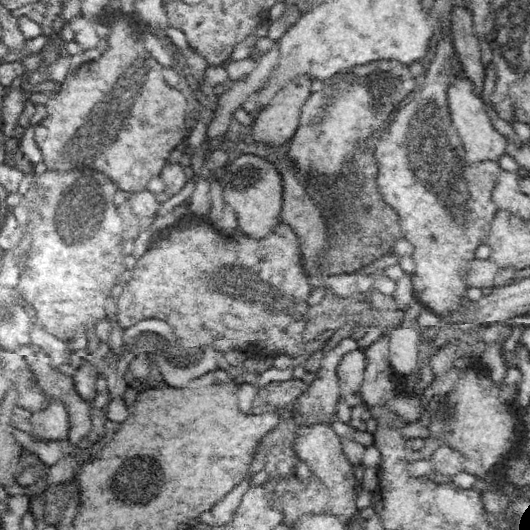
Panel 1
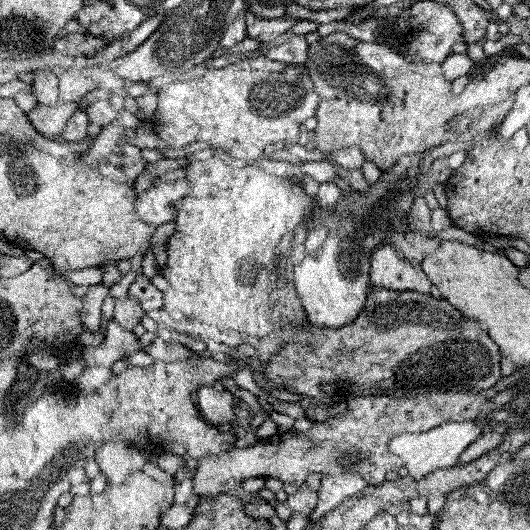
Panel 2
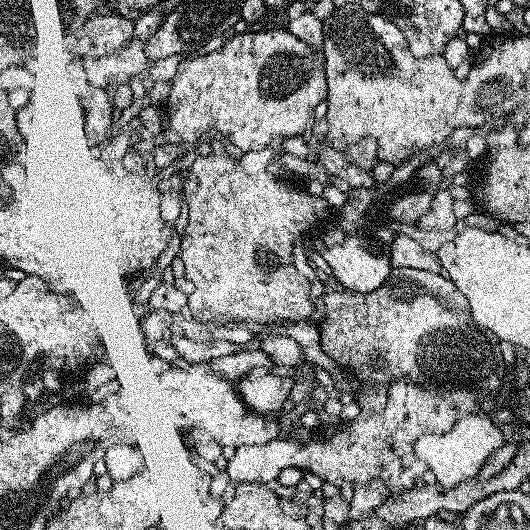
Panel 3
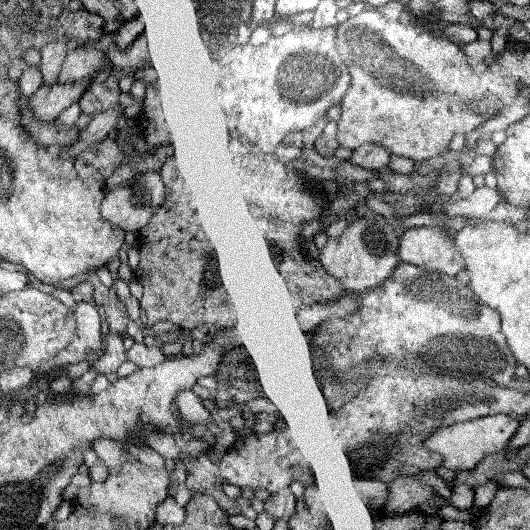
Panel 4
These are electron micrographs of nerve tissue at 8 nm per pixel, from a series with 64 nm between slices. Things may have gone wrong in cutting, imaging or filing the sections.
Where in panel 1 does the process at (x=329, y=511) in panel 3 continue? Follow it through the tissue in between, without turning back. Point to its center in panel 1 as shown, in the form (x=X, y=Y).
(x=481, y=273)

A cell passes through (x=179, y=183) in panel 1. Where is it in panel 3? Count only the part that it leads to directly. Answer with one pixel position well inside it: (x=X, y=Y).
(x=365, y=154)

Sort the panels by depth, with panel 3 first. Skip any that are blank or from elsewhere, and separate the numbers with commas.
3, 2, 4, 1

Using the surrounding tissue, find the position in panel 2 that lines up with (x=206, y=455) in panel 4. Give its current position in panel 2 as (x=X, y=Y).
(x=224, y=451)

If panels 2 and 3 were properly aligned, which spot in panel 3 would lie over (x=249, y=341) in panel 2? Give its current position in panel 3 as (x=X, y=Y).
(x=302, y=318)

